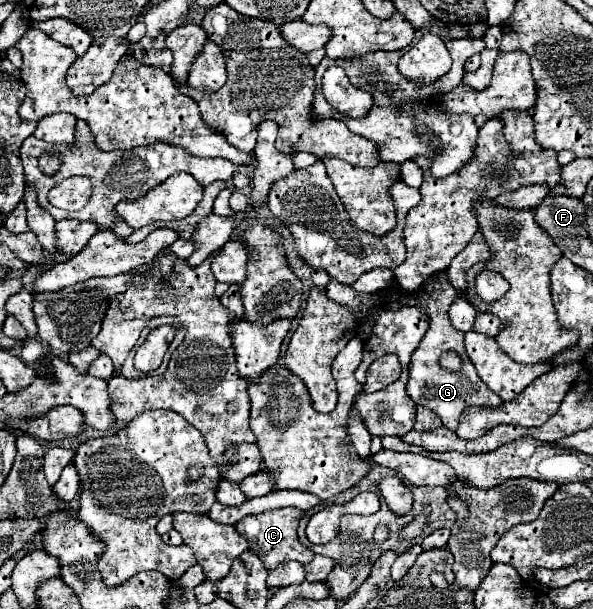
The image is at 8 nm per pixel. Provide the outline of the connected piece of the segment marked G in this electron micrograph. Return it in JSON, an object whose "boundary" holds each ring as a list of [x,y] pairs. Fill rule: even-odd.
{"boundary":[[[445,271],[431,275],[423,287],[415,289],[415,291],[403,291],[403,287],[399,287],[395,281],[391,283],[389,289],[385,289],[381,293],[381,301],[377,301],[371,309],[369,309],[369,317],[365,319],[363,327],[361,327],[361,341],[365,341],[371,335],[371,327],[375,325],[377,317],[381,311],[397,311],[401,309],[401,305],[415,305],[419,307],[427,317],[429,317],[429,328],[423,337],[423,341],[419,343],[419,347],[413,351],[411,355],[411,365],[409,365],[409,383],[407,383],[407,395],[419,403],[429,407],[431,411],[435,411],[439,415],[439,419],[443,421],[445,427],[449,427],[451,431],[455,431],[455,427],[459,425],[459,417],[463,413],[465,407],[469,405],[477,405],[477,407],[499,407],[503,401],[499,395],[495,395],[479,377],[477,371],[469,359],[469,355],[465,353],[465,333],[457,331],[451,325],[449,319],[449,307],[451,303],[461,295],[461,291],[457,291],[449,277],[445,275]],[[447,351],[455,351],[461,357],[461,369],[459,371],[447,371],[439,365],[439,359],[443,353]]]}

